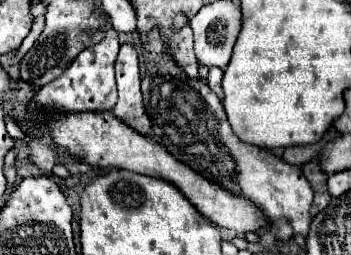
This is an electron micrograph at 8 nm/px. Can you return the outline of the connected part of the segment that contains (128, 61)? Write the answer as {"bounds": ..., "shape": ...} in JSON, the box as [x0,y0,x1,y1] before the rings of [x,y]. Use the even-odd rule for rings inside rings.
{"bounds":[112,43,150,135],"shape":[[[132,43],[120,47],[116,59],[116,81],[118,81],[118,103],[112,113],[126,125],[146,135],[150,131],[150,119],[144,111],[140,93],[140,61]]]}

